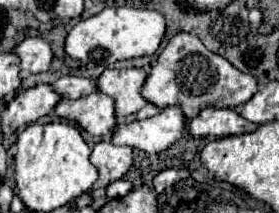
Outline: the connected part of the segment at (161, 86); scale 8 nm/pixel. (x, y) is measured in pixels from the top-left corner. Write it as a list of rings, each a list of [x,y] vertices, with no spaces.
[[[177,33],[159,55],[141,93],[149,103],[161,109],[179,103],[183,107],[183,113],[193,119],[205,107],[239,107],[249,101],[255,91],[257,79],[253,75],[241,73],[225,57],[211,53],[199,41],[199,37],[191,33]]]

